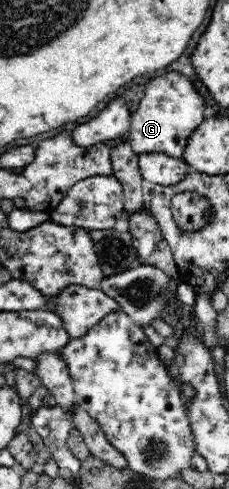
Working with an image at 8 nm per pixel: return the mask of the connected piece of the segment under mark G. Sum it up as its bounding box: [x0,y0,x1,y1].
[127,71,205,158]

